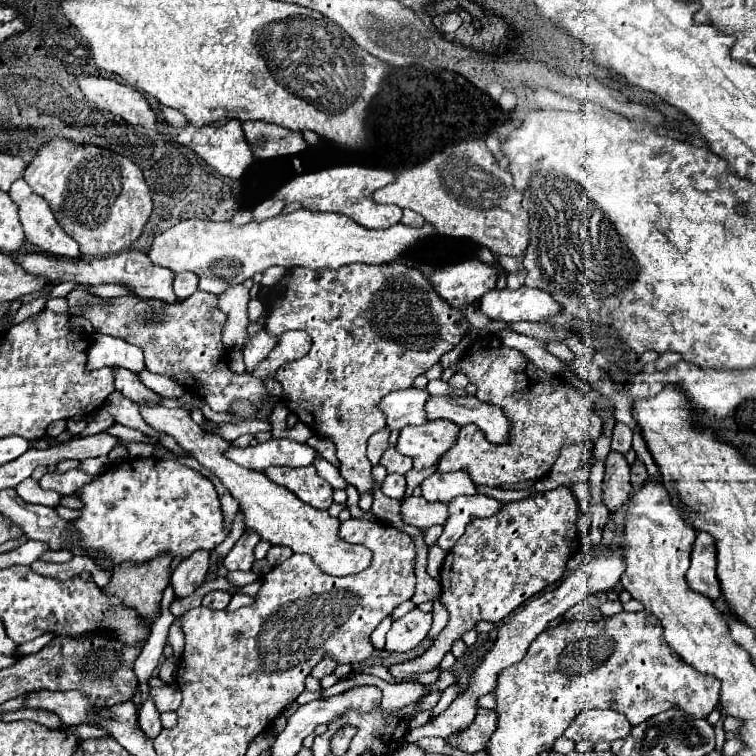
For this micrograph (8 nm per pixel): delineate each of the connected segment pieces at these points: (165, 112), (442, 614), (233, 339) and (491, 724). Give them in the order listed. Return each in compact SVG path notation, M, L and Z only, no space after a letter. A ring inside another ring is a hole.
M162 105L161 115L163 115L163 119L165 119L167 123L171 123L173 127L185 127L185 125L187 125L187 119L185 119L179 111L173 111L171 107Z
M439 597L433 599L433 625L431 625L431 631L429 631L429 639L435 639L441 633L441 629L447 625L447 621L449 621L447 609L439 601Z
M235 285L219 295L219 309L227 315L227 325L221 339L229 351L241 351L247 341L247 303L249 291L243 285Z
M479 709L471 727L467 727L463 733L457 733L447 743L461 749L461 751L469 751L469 753L485 751L489 745L489 737L493 735L495 729L497 729L497 713L487 711L487 709Z

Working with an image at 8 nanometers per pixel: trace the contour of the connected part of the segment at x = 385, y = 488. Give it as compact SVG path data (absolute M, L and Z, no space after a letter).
M387 475L385 481L383 481L383 485L381 485L381 491L387 497L401 499L403 491L405 491L405 477L403 475Z

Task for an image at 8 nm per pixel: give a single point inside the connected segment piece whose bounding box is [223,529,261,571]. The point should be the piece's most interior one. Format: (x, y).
(240, 557)

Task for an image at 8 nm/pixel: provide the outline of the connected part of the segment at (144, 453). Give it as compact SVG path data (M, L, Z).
M123 441L131 457L151 457L155 453L155 445L143 441Z

